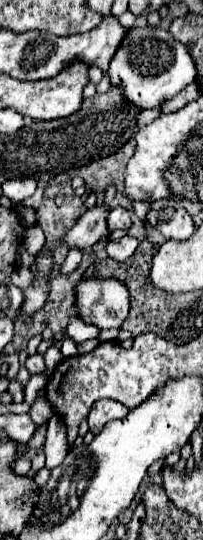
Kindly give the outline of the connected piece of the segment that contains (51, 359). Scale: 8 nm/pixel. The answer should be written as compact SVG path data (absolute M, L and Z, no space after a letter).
M54 345L50 346L43 354L45 364L50 371L53 371L56 366L64 359L60 349Z

